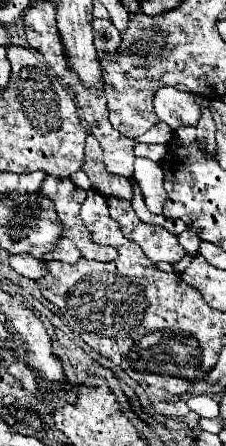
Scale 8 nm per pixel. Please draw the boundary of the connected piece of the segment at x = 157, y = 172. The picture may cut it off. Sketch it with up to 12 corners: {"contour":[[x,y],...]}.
{"contour":[[136,157],[132,179],[146,207],[162,213],[166,191],[161,165]]}

